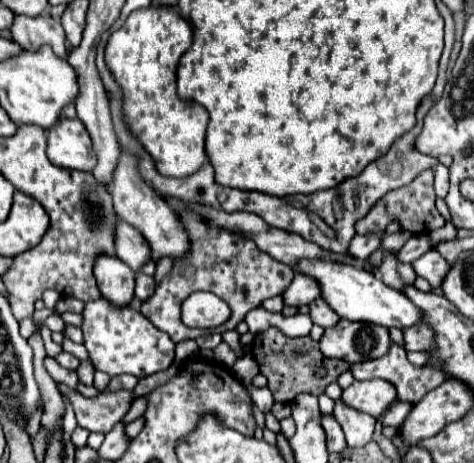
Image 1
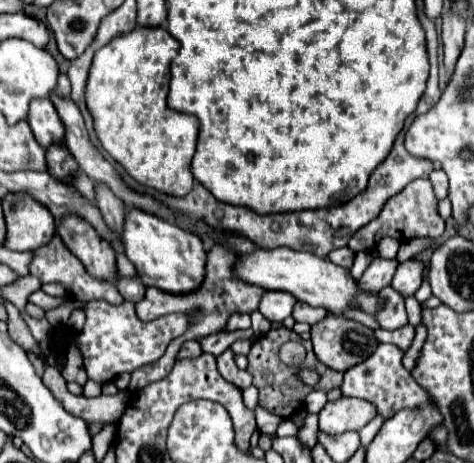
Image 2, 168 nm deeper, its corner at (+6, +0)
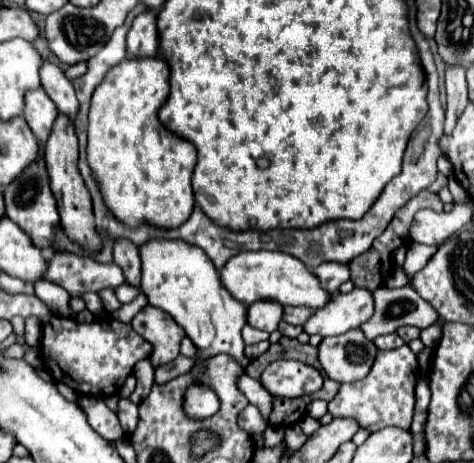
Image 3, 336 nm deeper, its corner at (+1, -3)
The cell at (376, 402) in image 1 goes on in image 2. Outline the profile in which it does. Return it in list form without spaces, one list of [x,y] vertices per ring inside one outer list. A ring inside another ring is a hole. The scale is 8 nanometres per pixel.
[[[338,399],[334,403],[326,403],[318,413],[318,429],[326,435],[360,431],[370,419],[374,419],[374,415],[376,411],[372,411],[372,405],[362,399]]]

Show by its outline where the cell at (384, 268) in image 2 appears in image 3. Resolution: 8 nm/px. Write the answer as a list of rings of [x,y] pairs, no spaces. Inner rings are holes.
[[[353,288],[349,294],[337,292],[323,308],[315,310],[303,330],[319,336],[339,336],[347,330],[359,328],[373,316],[373,292]]]

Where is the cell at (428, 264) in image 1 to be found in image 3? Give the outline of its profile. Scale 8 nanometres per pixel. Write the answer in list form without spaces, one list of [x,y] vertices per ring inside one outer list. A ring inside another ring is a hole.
[[[409,284],[403,288],[381,286],[373,292],[373,298],[375,314],[361,326],[369,340],[381,334],[391,334],[399,326],[427,328],[437,320],[437,312],[429,306],[429,302],[421,300],[421,296],[413,292],[413,286]]]

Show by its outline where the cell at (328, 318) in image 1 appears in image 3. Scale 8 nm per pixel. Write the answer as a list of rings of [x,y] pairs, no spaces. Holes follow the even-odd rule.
[[[285,306],[285,316],[283,318],[289,324],[303,326],[309,320],[309,316],[313,316],[313,310],[309,310],[305,306]]]

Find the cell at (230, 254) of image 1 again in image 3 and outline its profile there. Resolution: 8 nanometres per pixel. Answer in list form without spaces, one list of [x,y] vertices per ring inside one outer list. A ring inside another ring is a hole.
[[[145,306],[139,310],[139,314],[131,320],[137,334],[141,334],[145,340],[149,340],[155,350],[151,354],[151,366],[163,366],[179,356],[181,340],[185,338],[185,330],[173,322],[173,318],[155,306]]]

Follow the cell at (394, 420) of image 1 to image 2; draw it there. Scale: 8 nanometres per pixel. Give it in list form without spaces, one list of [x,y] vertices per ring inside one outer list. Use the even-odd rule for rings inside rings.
[[[376,415],[368,425],[364,425],[360,431],[358,431],[358,435],[360,435],[360,443],[366,447],[372,439],[374,439],[374,435],[378,433],[378,429],[382,427],[382,419],[380,419],[380,415]]]

